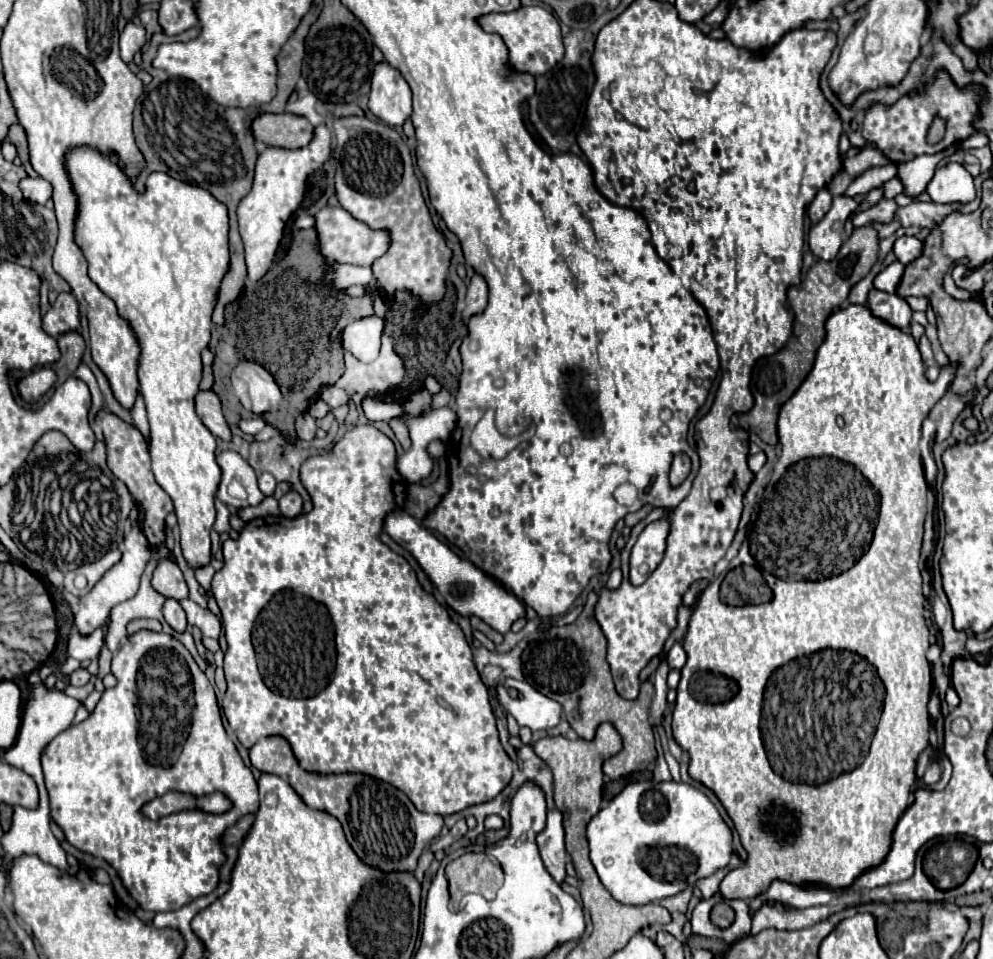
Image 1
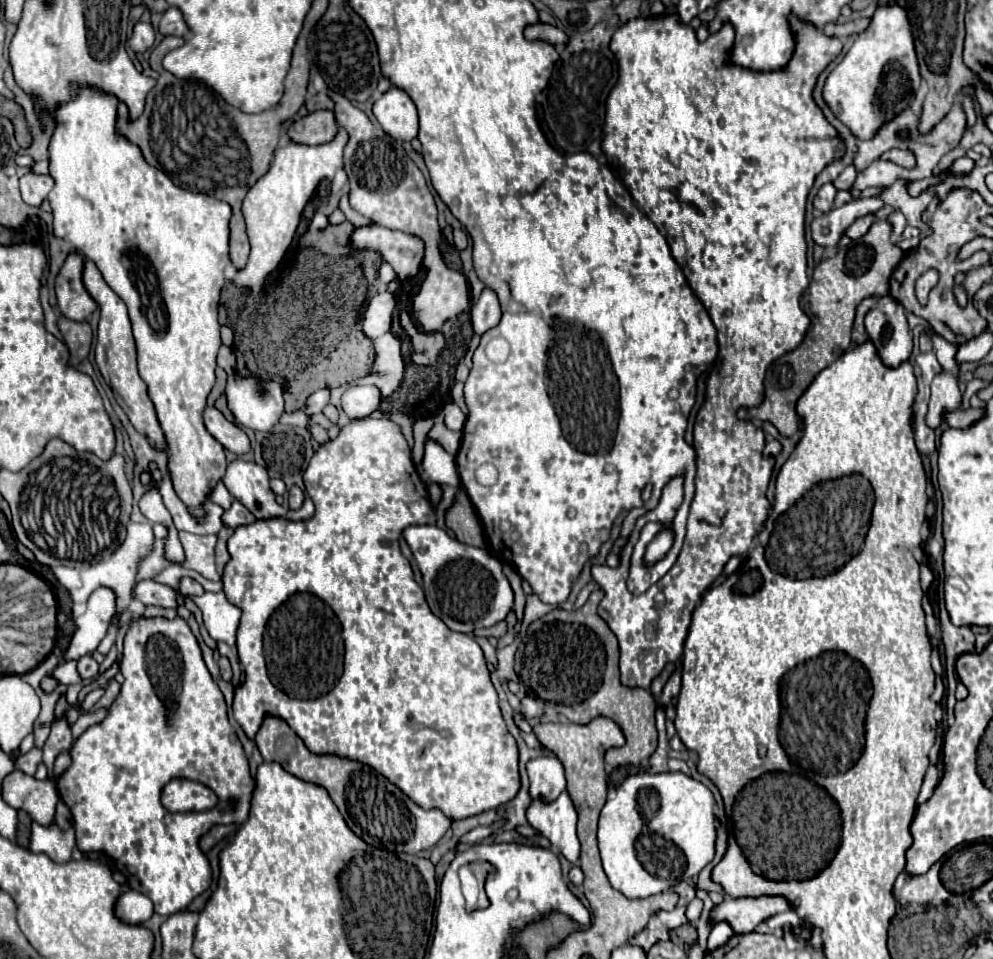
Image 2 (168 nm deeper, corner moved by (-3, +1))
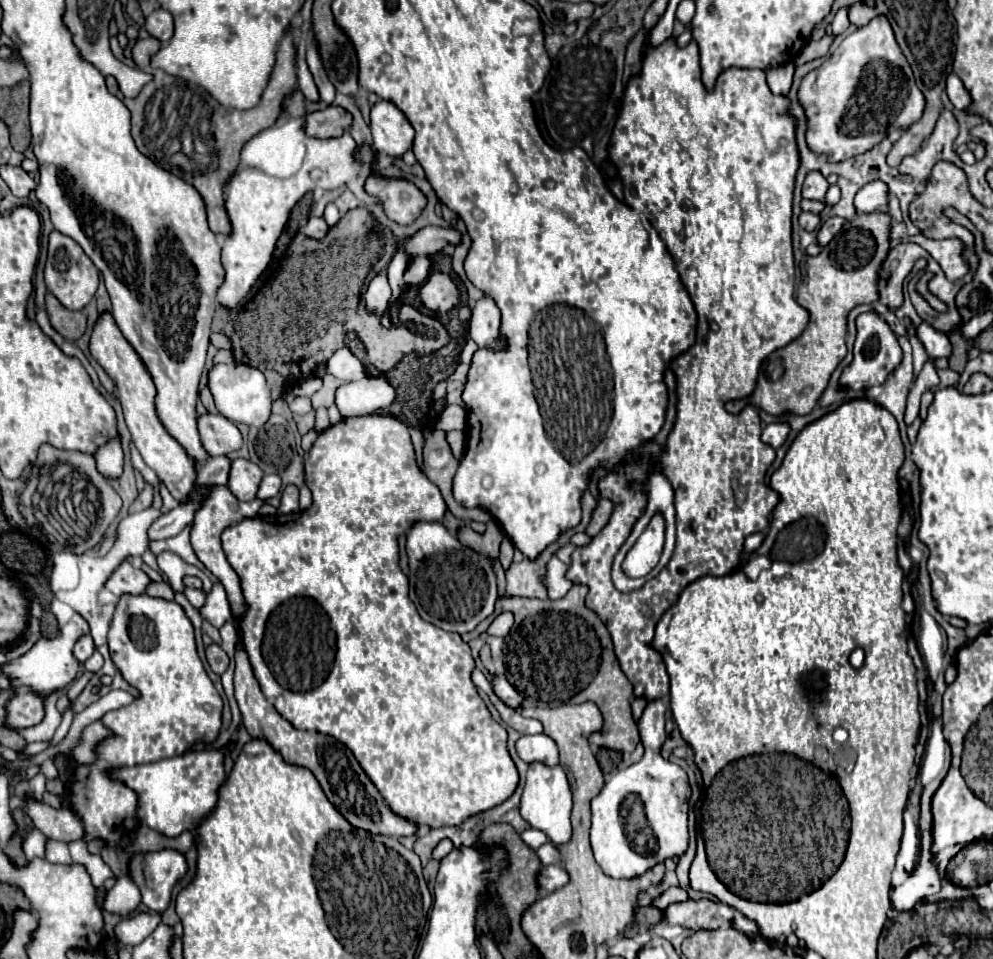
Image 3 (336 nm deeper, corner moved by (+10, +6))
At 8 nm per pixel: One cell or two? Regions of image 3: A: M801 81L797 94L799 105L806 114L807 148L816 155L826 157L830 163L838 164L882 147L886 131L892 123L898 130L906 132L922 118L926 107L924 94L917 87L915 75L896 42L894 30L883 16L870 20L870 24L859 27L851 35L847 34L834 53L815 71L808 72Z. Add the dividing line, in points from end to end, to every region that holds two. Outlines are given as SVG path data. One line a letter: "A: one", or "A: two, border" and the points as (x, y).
A: one

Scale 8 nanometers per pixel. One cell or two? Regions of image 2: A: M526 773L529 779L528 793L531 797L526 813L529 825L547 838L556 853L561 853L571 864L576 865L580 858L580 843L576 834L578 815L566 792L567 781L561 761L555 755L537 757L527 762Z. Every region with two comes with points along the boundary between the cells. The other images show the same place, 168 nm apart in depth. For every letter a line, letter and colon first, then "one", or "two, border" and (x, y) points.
A: two, border (565, 791), (552, 801), (531, 801)

